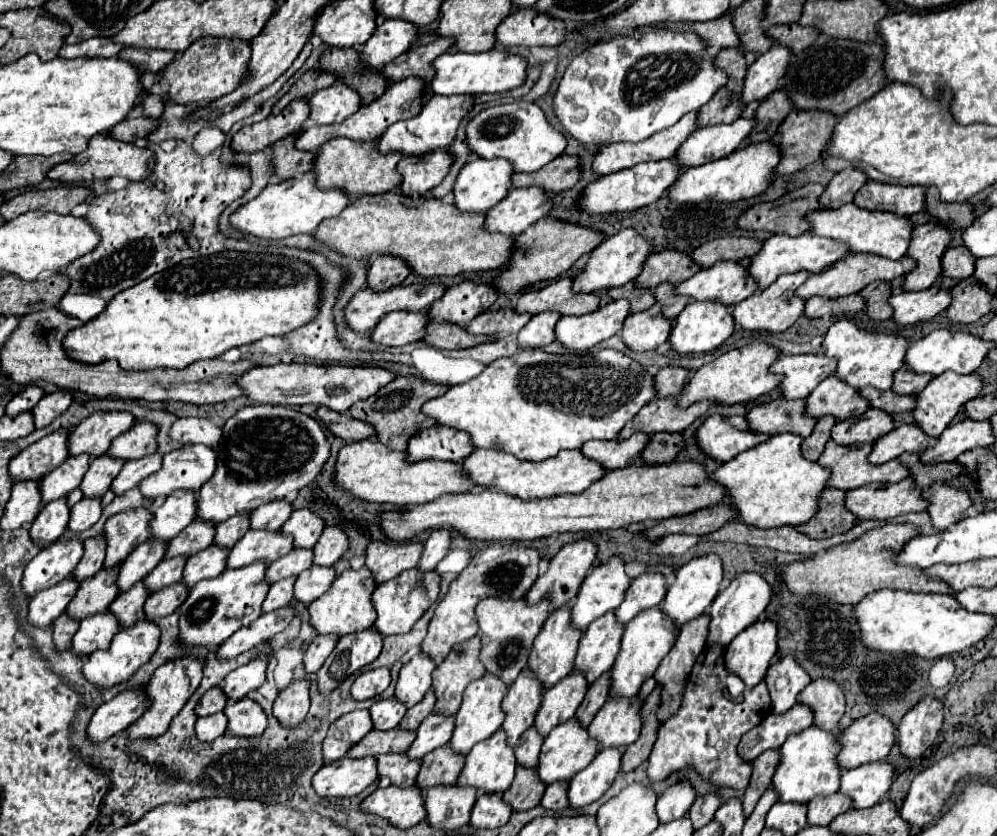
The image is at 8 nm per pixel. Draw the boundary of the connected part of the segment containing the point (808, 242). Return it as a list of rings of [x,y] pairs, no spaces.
[[[806,232],[802,236],[786,236],[786,234],[774,234],[770,236],[762,250],[752,258],[750,264],[750,274],[756,278],[760,290],[768,288],[778,276],[782,274],[792,274],[792,272],[800,272],[800,270],[810,270],[810,272],[822,272],[826,266],[834,264],[836,260],[840,260],[842,256],[848,254],[848,244],[844,242],[836,242],[830,238],[822,238],[816,236],[812,232]]]

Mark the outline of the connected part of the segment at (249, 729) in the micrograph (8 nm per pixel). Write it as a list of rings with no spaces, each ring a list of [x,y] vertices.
[[[250,698],[228,702],[224,714],[228,716],[228,730],[234,736],[258,736],[268,726],[262,706]]]

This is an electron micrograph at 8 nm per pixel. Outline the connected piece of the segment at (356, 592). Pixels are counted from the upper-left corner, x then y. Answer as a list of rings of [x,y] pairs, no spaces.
[[[362,566],[360,570],[344,570],[334,584],[330,586],[328,592],[324,592],[318,600],[314,600],[308,606],[310,612],[310,624],[316,628],[318,634],[350,634],[350,632],[358,632],[358,630],[366,630],[370,626],[374,626],[374,618],[376,618],[376,610],[372,606],[372,592],[376,590],[376,582],[372,572]]]

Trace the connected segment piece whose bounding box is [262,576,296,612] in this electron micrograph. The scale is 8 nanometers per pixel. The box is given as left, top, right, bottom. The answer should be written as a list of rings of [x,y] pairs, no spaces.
[[[292,576],[292,578],[284,578],[284,580],[280,580],[280,582],[274,582],[274,584],[270,586],[270,592],[268,592],[264,604],[262,604],[262,610],[264,610],[264,612],[270,612],[270,610],[278,610],[278,608],[290,604],[292,598],[294,598],[294,594],[292,594],[294,582],[296,582],[294,576]]]

